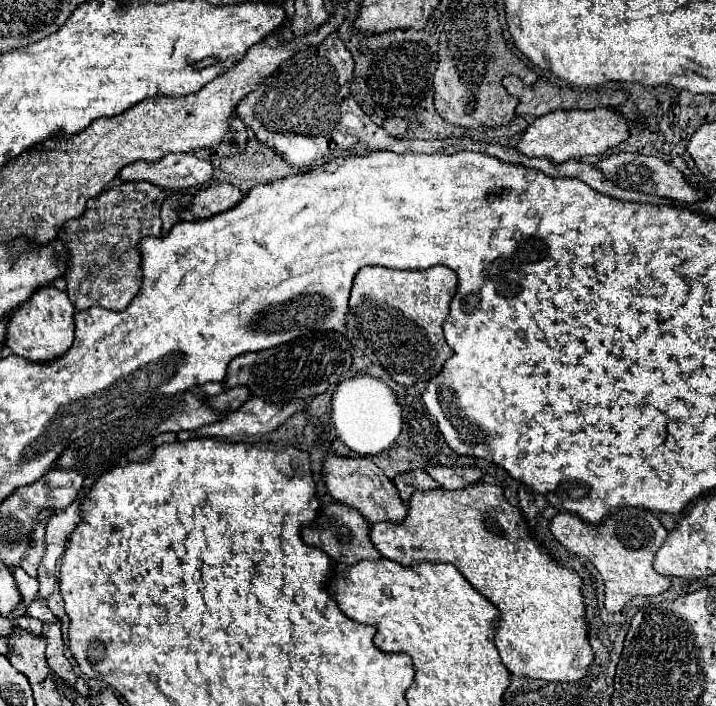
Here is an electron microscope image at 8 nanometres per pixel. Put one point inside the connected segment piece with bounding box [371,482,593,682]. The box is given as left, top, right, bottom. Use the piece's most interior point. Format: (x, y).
(542, 633)

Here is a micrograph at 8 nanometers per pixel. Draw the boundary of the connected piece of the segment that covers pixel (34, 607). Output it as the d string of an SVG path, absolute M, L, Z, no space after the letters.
M35 600L35 602L27 608L27 614L29 614L29 616L33 616L33 618L43 620L45 624L49 624L49 622L57 620L57 618L55 618L55 614L47 608L47 604L45 604L43 600Z

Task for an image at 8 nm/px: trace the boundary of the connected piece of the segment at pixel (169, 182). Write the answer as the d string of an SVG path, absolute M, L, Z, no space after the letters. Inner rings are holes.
M167 154L159 162L135 162L127 164L119 178L123 182L151 182L159 188L195 188L209 182L213 166L193 154Z

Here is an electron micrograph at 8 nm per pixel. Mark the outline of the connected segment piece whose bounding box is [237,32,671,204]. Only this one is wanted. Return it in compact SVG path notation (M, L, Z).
M337 32L329 34L321 44L309 46L307 50L295 54L287 62L283 62L271 76L267 76L261 86L253 92L249 92L239 104L237 104L237 114L247 126L261 126L261 132L257 130L257 138L271 146L273 150L279 150L287 162L295 168L311 168L317 160L323 156L337 152L337 150L351 150L357 142L363 148L363 152L371 150L391 150L391 152L425 152L425 154L435 154L435 152L463 152L463 150L475 150L483 154L491 154L499 160L523 164L527 168L541 170L543 174L549 176L575 176L595 188L597 192L603 192L607 196L613 196L617 200L641 200L641 202L651 202L651 204L665 204L671 202L667 198L657 198L657 196L645 196L637 192L627 192L613 182L609 182L597 168L593 168L587 162L581 160L567 160L567 162L553 162L549 158L533 158L521 154L513 146L503 146L503 144L487 144L487 142L473 142L465 138L447 138L447 140L403 140L403 138L393 138L389 136L381 126L377 126L363 110L361 106L353 100L349 82L353 74L353 58Z

